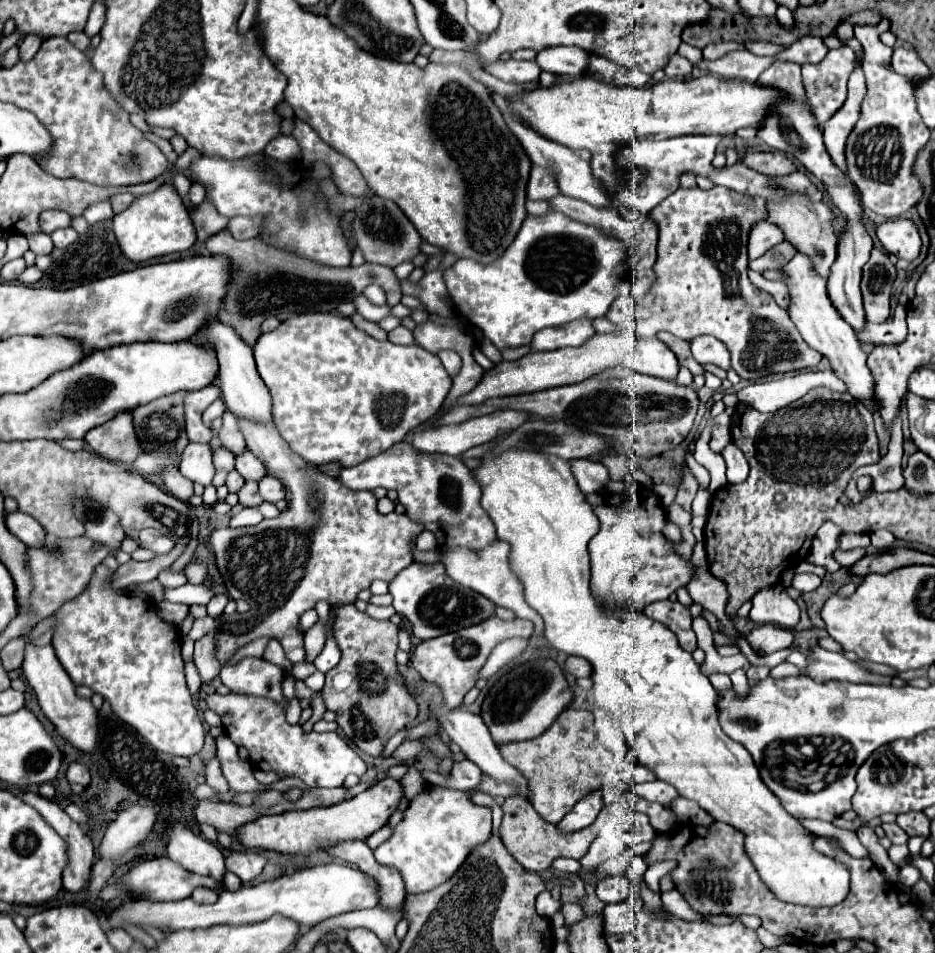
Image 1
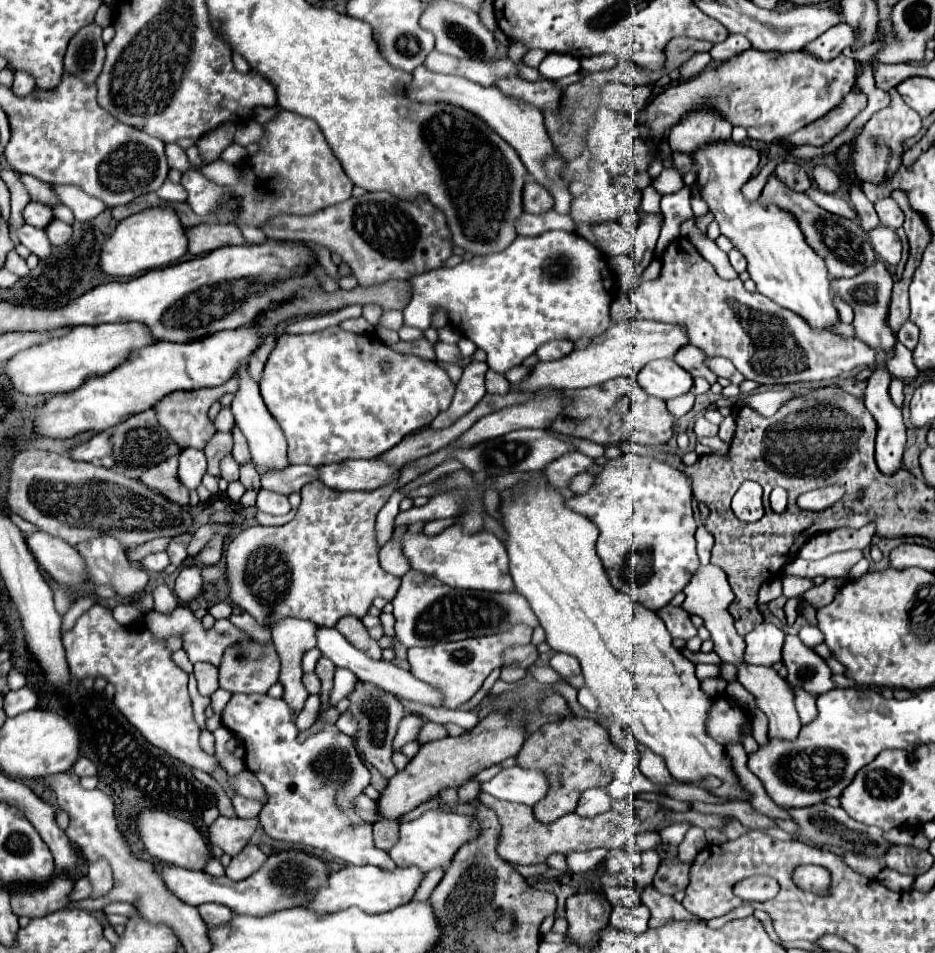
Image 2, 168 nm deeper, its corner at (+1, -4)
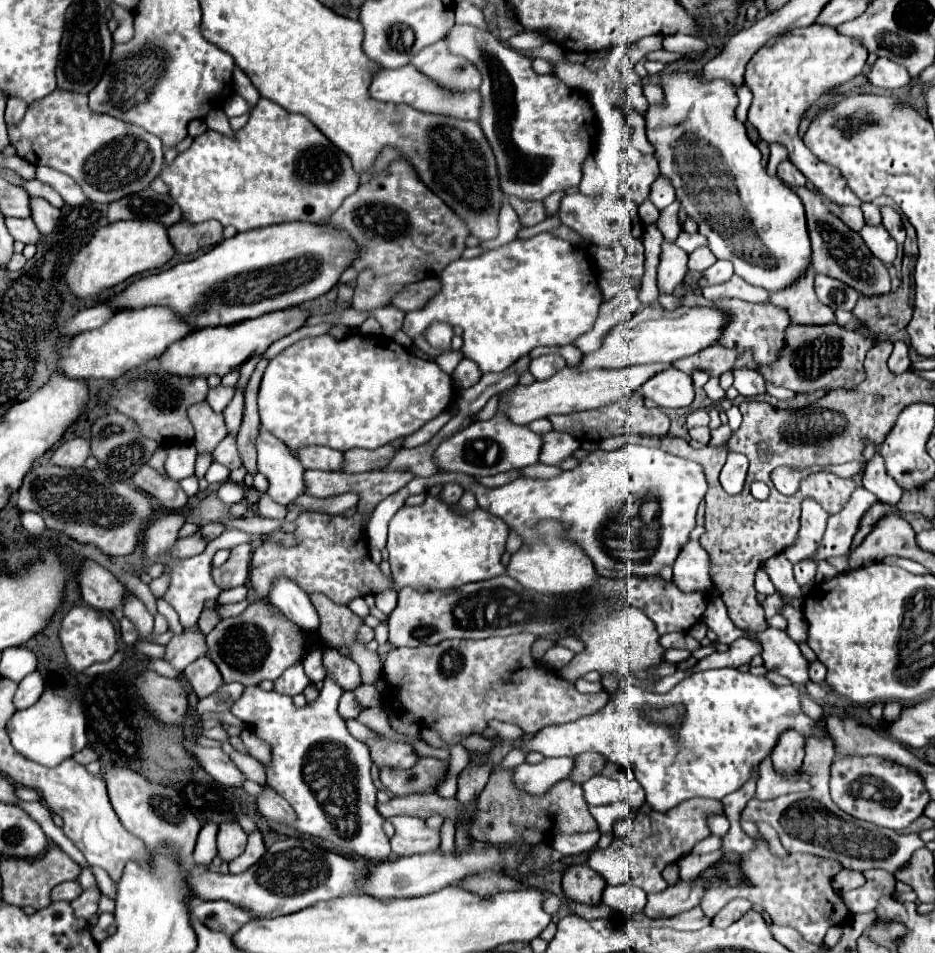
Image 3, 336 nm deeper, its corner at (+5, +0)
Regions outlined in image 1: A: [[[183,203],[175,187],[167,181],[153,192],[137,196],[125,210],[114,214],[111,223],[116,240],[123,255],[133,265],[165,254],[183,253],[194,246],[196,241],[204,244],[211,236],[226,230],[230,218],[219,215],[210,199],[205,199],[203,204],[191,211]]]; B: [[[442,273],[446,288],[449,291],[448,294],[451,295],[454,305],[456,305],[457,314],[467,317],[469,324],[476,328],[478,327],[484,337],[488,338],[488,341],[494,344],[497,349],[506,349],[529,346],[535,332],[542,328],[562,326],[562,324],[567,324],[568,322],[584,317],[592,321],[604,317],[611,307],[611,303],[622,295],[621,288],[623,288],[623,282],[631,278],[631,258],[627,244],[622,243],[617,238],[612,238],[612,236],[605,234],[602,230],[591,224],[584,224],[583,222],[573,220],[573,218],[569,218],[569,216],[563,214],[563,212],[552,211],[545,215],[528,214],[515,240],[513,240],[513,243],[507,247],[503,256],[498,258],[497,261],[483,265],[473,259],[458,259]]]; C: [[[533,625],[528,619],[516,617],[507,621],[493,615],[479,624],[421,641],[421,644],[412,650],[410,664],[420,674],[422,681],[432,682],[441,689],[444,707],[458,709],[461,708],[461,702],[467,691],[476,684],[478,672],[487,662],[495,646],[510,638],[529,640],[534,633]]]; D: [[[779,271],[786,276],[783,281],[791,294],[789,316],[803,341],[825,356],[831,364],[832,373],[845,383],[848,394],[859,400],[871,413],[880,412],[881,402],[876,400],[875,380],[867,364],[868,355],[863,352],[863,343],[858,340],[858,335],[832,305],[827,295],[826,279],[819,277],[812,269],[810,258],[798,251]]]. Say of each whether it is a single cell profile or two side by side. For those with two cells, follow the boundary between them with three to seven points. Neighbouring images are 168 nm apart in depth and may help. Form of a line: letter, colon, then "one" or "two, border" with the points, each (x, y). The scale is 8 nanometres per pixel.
A: two, border (190, 211), (189, 214), (194, 226), (196, 240)
B: one
C: one
D: one

